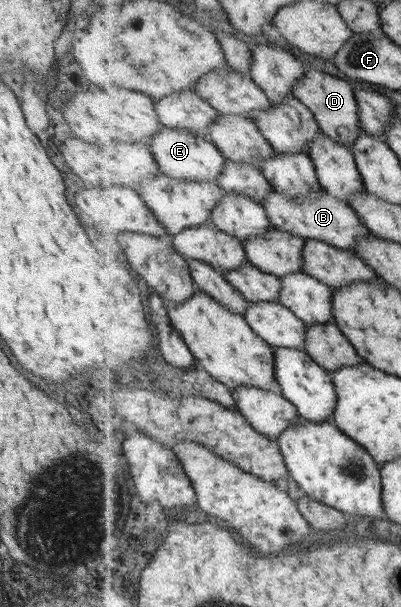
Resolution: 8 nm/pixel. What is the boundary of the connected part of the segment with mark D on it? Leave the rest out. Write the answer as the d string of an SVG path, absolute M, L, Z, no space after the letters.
M308 65L306 75L294 88L294 94L307 106L312 107L320 127L326 134L331 135L337 142L343 142L345 146L354 148L365 130L360 115L360 102L357 100L355 88L349 82Z

